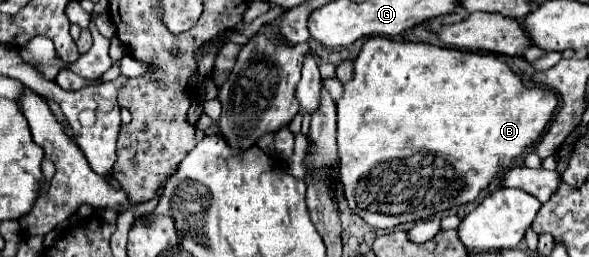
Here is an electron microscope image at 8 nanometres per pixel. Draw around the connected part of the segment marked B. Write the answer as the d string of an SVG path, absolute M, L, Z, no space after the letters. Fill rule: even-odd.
M369 38L357 60L355 60L355 76L351 82L345 84L343 96L337 100L337 146L339 146L339 168L341 168L341 182L345 188L345 196L349 202L349 208L361 216L369 226L373 228L395 228L405 222L419 222L427 220L429 216L441 214L445 210L463 206L463 204L473 204L477 196L487 190L491 180L509 170L511 162L523 154L527 154L537 140L545 134L547 124L553 120L555 110L557 110L557 94L549 88L543 86L525 86L523 78L505 64L505 60L497 54L491 52L463 52L455 48L445 48L445 46L435 46L435 44L425 44L425 42L407 42L407 40L391 40L391 38Z

